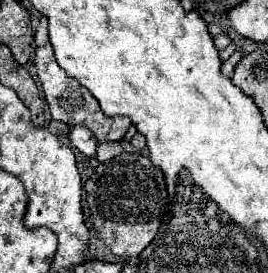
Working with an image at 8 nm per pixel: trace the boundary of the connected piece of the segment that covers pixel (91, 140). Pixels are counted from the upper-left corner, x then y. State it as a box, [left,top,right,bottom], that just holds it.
[69,125,97,157]

